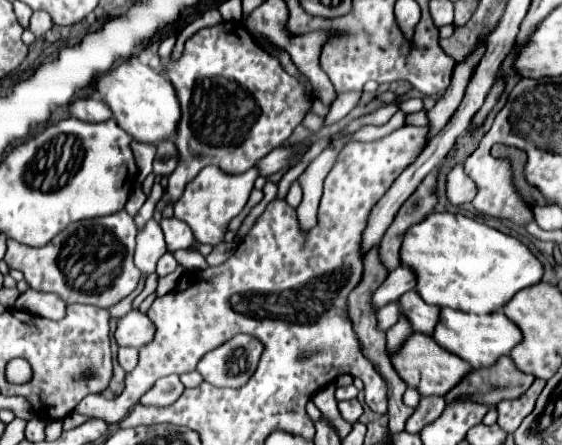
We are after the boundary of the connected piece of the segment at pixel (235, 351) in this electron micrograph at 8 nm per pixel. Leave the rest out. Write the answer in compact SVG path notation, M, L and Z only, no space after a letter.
M237 335L205 353L197 371L215 387L243 387L257 369L263 345L251 335Z

